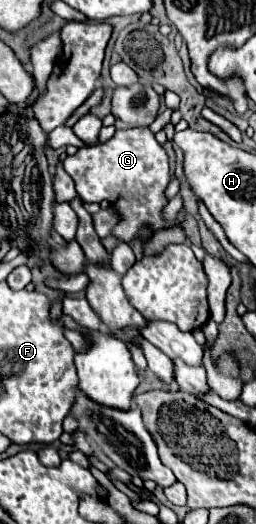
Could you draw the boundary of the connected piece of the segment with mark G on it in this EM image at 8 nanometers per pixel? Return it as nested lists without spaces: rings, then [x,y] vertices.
[[[149,127],[115,131],[105,143],[79,147],[75,155],[67,155],[63,167],[73,177],[83,201],[101,203],[107,199],[119,211],[121,219],[113,229],[113,235],[121,241],[131,241],[143,225],[149,225],[153,231],[171,225],[161,217],[161,211],[167,205],[163,191],[169,183],[169,159]]]

